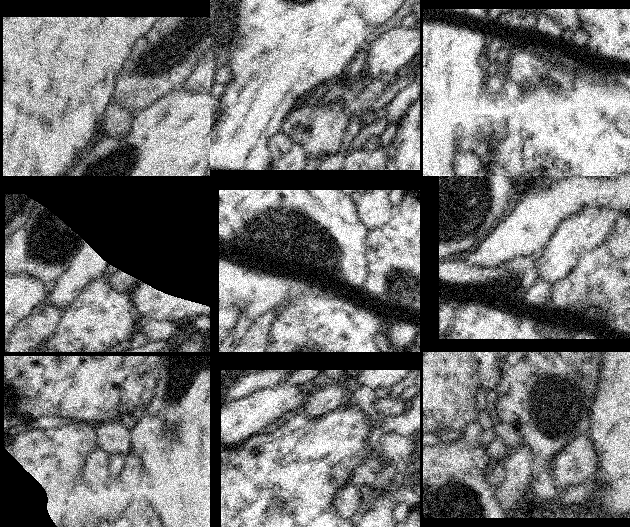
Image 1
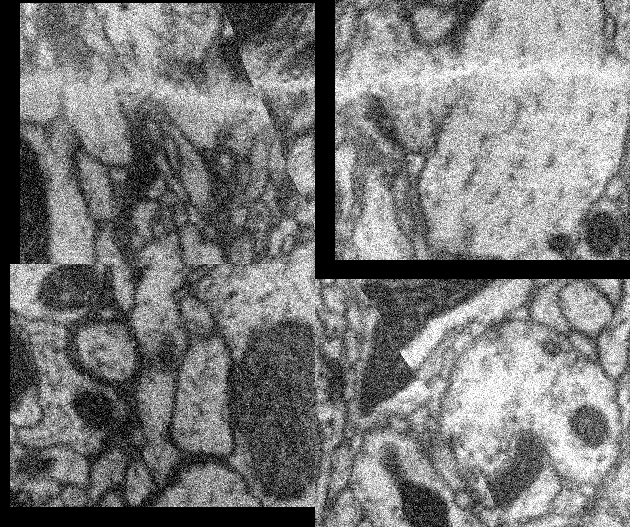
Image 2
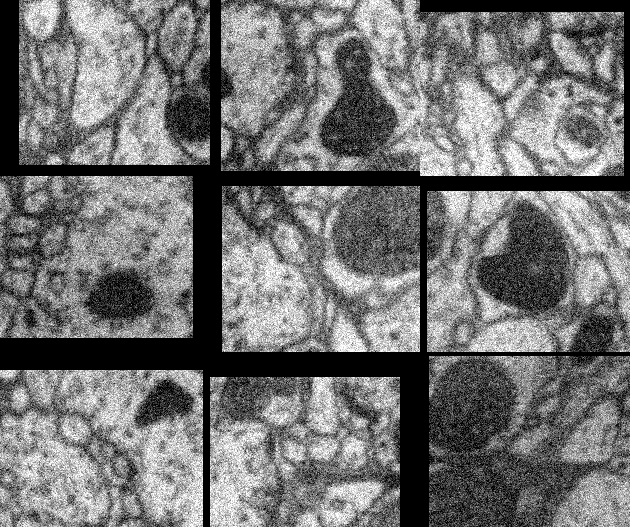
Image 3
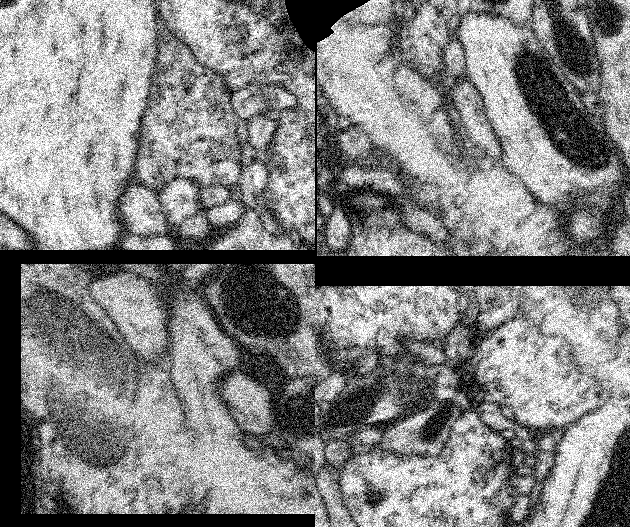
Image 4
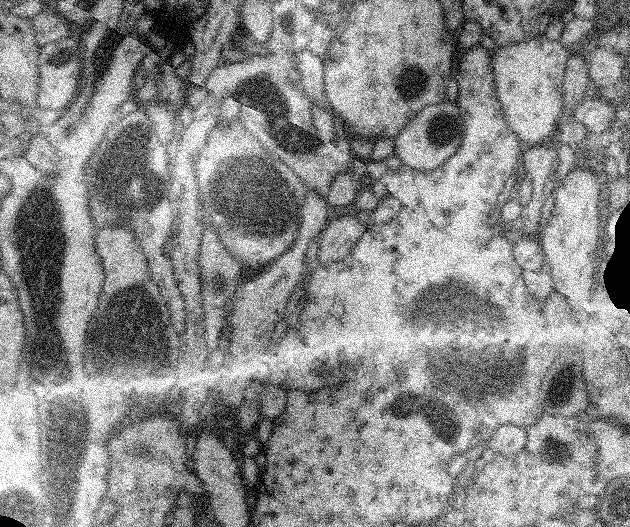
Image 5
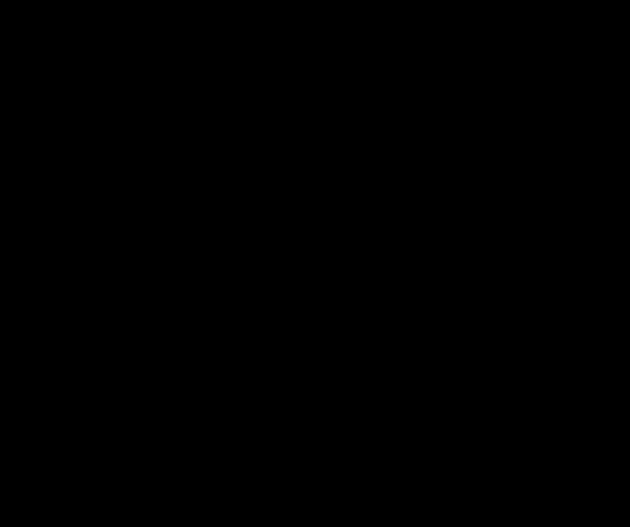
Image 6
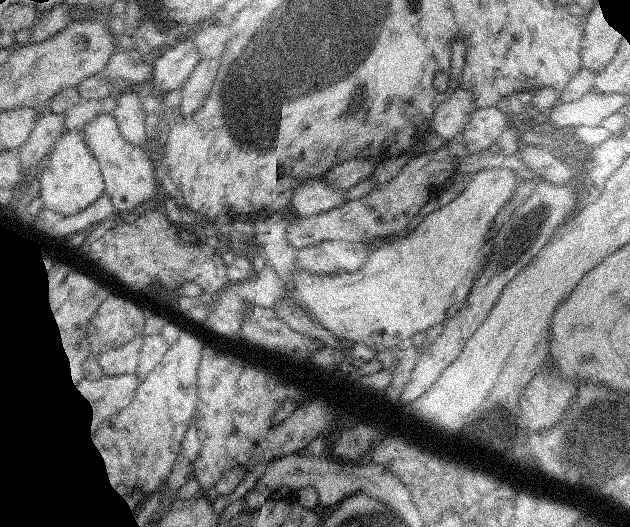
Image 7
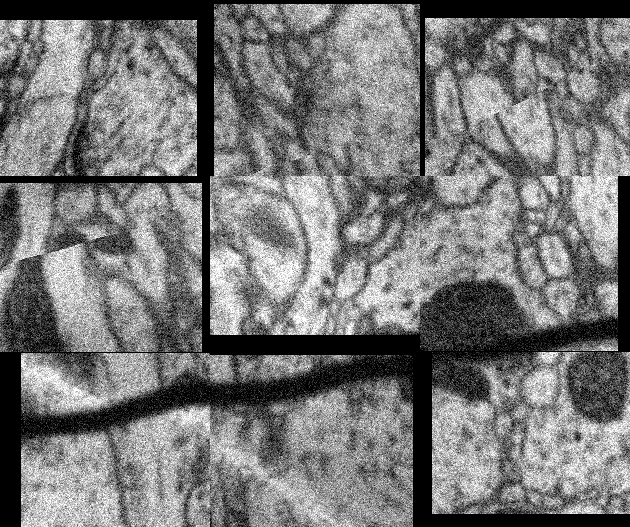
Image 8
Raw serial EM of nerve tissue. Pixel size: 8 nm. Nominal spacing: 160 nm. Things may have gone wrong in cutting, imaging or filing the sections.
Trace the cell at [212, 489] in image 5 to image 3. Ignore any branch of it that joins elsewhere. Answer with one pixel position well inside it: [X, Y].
[343, 503]

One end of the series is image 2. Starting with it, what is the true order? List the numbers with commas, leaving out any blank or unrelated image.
2, 4, 1, 7, 8, 5, 3

